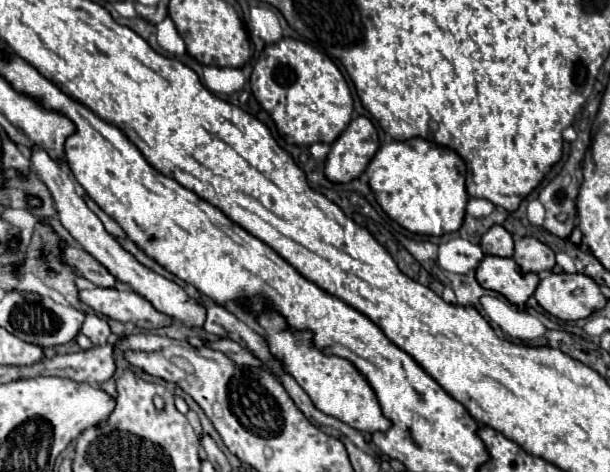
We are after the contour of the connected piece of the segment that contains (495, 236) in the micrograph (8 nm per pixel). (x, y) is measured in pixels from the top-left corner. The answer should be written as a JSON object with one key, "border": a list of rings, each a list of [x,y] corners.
{"border":[[[491,226],[481,238],[481,250],[493,256],[513,256],[513,238],[503,226]]]}

